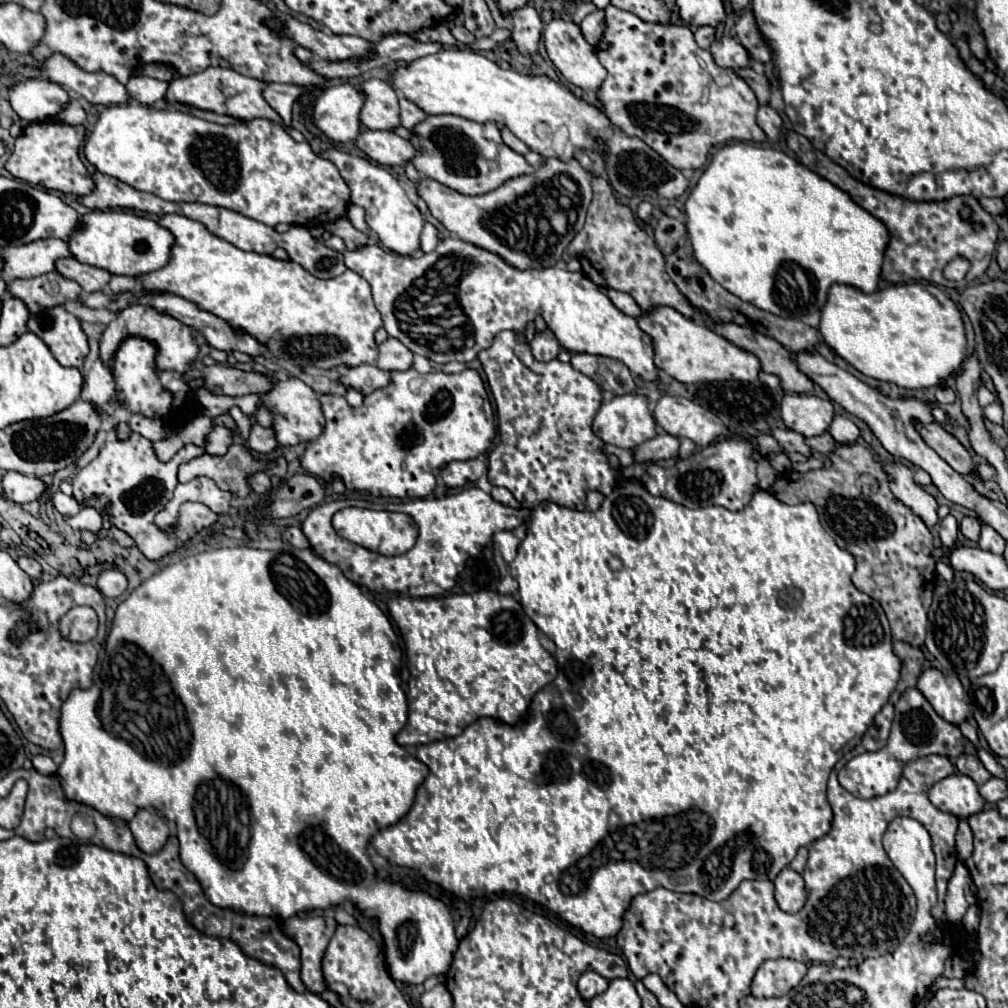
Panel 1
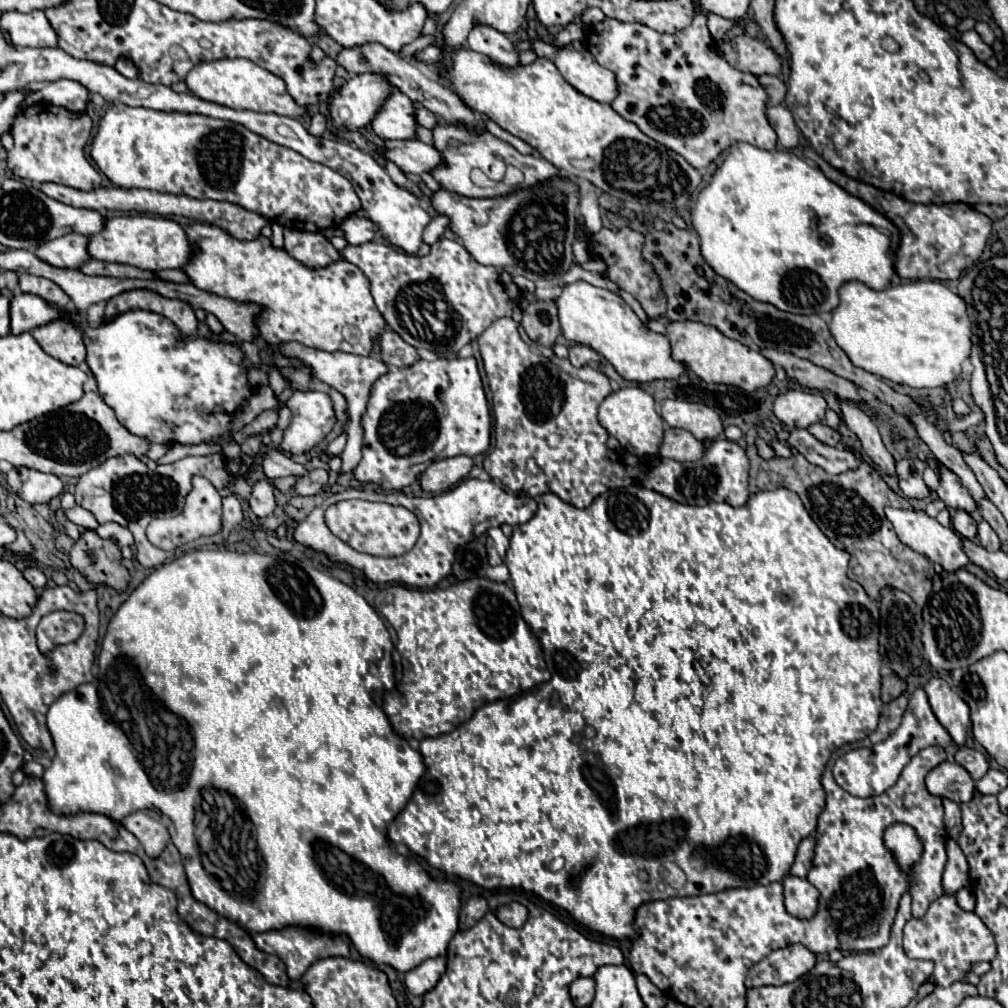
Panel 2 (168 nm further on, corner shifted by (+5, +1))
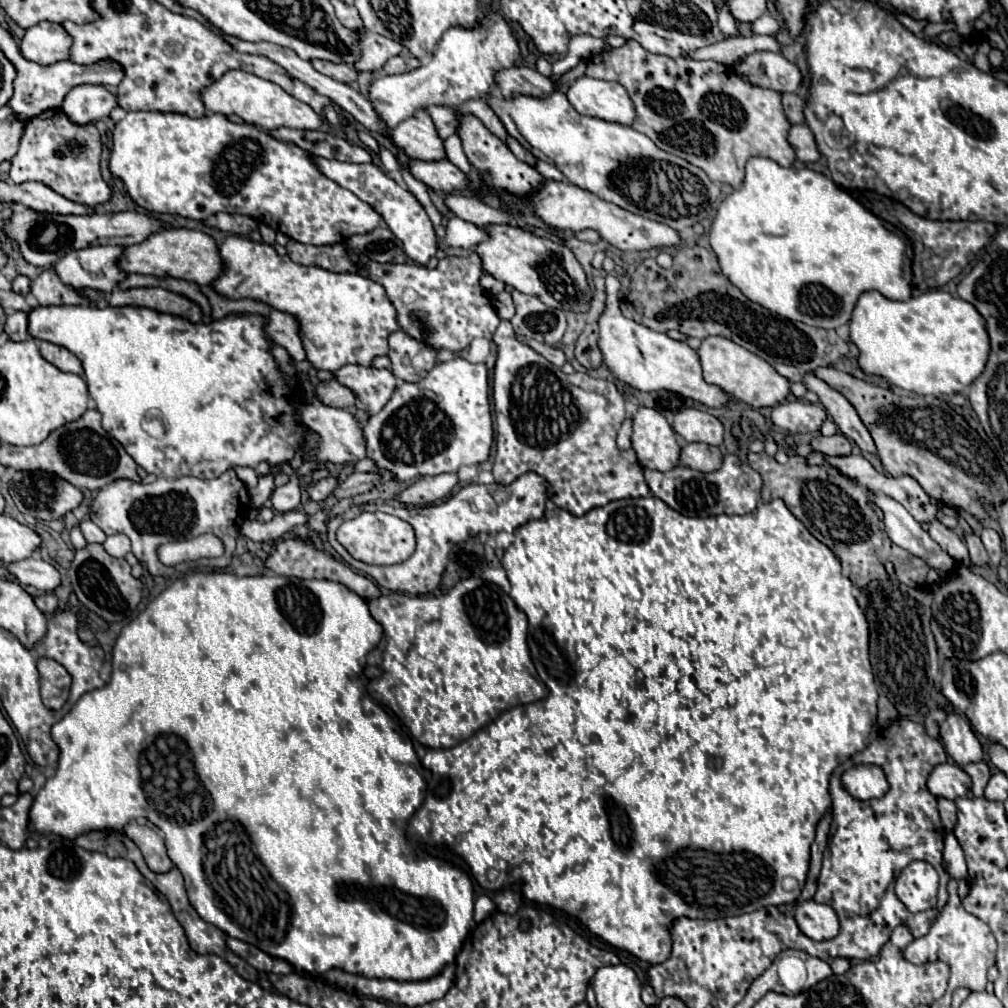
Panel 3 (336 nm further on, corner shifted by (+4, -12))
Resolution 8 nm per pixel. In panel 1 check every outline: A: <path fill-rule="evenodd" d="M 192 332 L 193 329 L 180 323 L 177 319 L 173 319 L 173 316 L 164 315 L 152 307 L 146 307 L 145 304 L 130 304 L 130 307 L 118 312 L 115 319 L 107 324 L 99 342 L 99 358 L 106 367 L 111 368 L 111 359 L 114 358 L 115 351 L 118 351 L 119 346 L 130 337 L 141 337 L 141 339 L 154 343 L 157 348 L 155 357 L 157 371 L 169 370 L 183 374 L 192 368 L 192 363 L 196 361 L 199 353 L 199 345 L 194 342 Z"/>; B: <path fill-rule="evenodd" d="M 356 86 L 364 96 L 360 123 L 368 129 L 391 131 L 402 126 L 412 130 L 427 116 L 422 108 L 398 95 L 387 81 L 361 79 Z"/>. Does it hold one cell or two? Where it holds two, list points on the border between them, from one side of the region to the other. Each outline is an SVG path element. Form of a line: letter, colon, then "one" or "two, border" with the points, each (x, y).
A: one
B: two, border (399, 95), (397, 102), (398, 117), (401, 125)

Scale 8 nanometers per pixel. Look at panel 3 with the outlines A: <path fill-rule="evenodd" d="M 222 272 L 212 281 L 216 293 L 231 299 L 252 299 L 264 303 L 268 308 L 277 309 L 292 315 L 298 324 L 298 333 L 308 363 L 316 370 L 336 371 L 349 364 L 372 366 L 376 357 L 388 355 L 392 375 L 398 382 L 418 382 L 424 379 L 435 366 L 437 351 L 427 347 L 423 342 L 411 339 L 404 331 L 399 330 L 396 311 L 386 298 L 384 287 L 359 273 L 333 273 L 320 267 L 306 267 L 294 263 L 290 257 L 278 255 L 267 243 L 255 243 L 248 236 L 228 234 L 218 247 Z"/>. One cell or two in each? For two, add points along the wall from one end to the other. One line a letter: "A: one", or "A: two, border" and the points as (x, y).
A: two, border (398, 330), (387, 338), (387, 354)

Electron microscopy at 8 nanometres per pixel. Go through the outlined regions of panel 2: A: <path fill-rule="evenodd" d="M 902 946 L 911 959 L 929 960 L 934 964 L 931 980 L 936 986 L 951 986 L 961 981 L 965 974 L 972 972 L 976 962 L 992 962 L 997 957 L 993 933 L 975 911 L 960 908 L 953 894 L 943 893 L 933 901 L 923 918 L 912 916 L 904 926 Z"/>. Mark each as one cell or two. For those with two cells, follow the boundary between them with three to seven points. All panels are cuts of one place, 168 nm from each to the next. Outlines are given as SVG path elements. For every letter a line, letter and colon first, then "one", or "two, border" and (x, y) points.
A: one

